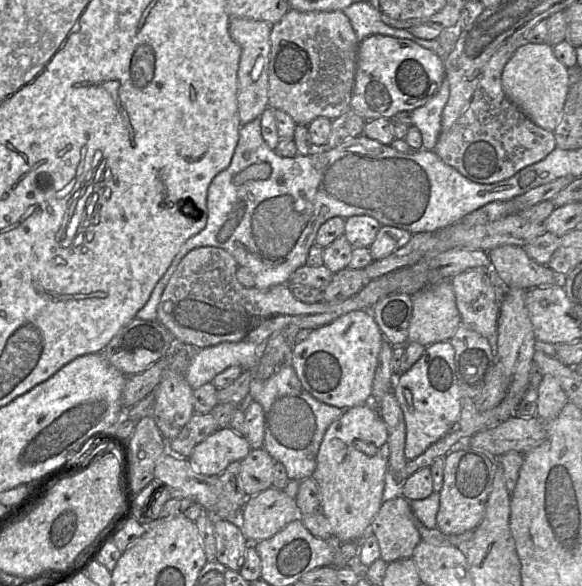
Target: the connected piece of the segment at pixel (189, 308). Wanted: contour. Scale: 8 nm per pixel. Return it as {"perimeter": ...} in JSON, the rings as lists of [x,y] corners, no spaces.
{"perimeter":[[[203,246],[189,251],[180,261],[161,295],[157,321],[165,326],[176,342],[196,348],[221,342],[265,343],[278,330],[297,326],[315,330],[340,316],[356,310],[371,310],[388,295],[387,274],[371,280],[354,296],[340,303],[303,303],[295,298],[288,283],[269,288],[245,287],[236,277],[238,263],[226,250]]]}

